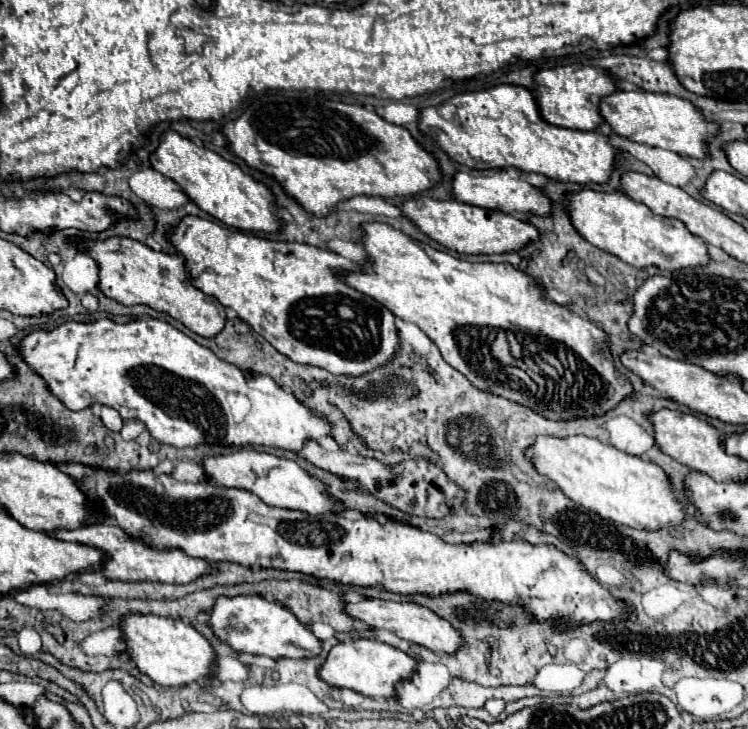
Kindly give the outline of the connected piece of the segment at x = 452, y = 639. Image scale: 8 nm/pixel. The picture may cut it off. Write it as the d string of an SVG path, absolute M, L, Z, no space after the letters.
M368 598L364 602L346 604L346 612L352 618L358 618L358 620L366 622L370 628L388 630L388 632L400 636L402 640L406 640L410 644L420 644L420 646L426 646L428 650L434 650L434 652L454 654L464 646L464 638L460 636L460 632L448 620L440 618L438 614L428 610L426 606L420 606L420 604L414 604L414 602L392 602L392 600Z

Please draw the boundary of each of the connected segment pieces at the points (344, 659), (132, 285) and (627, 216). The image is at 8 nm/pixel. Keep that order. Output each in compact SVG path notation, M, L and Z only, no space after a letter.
M358 638L352 642L340 642L334 646L328 654L326 664L320 670L320 678L326 680L332 686L338 688L350 688L358 694L370 696L370 698L394 698L396 686L404 680L410 680L412 674L418 670L418 662L408 656L406 652L388 646L380 640L366 640Z
M108 238L102 242L88 242L88 246L88 254L100 264L98 286L108 298L124 306L144 304L158 312L166 312L204 338L214 338L220 334L220 330L224 330L226 308L216 298L204 294L188 282L186 262L182 256L156 252L146 244L130 238Z
M580 190L576 194L566 194L568 210L576 230L600 250L618 256L630 266L648 268L656 266L660 270L682 270L696 268L710 262L708 244L690 234L688 228L676 220L654 214L646 204L634 202L626 194L608 194L596 190Z

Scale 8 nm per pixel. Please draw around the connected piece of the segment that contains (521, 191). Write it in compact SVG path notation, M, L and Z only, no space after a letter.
M502 168L502 170L460 170L454 176L452 190L456 200L488 210L498 210L504 214L520 212L520 214L534 214L548 218L552 216L552 202L548 196L542 194L540 188L532 186L530 182L522 180L522 170L518 168Z

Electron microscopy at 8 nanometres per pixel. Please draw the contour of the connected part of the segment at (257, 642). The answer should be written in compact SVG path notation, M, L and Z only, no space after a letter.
M222 596L208 614L214 634L236 652L268 658L312 658L322 652L322 642L288 608L272 604L262 596Z

